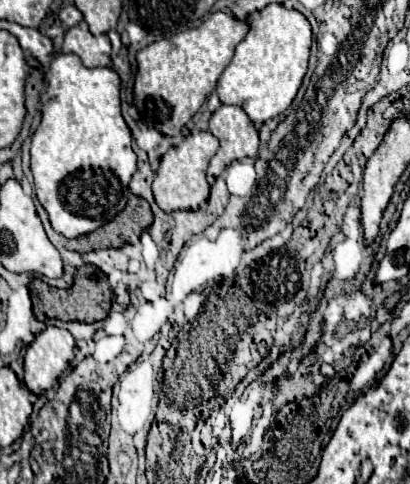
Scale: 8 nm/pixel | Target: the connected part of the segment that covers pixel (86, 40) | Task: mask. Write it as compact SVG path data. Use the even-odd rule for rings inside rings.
M85 21L77 23L65 33L61 47L63 53L75 53L81 57L85 67L109 67L111 65L111 43L107 35L91 35Z

